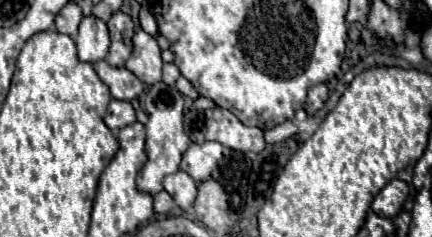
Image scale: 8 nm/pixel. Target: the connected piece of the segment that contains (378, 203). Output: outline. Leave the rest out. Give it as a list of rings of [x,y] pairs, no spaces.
[[[392,179],[388,181],[388,185],[374,197],[372,201],[372,211],[380,217],[390,217],[394,219],[400,209],[402,209],[402,203],[406,201],[408,197],[408,185],[400,179]]]

